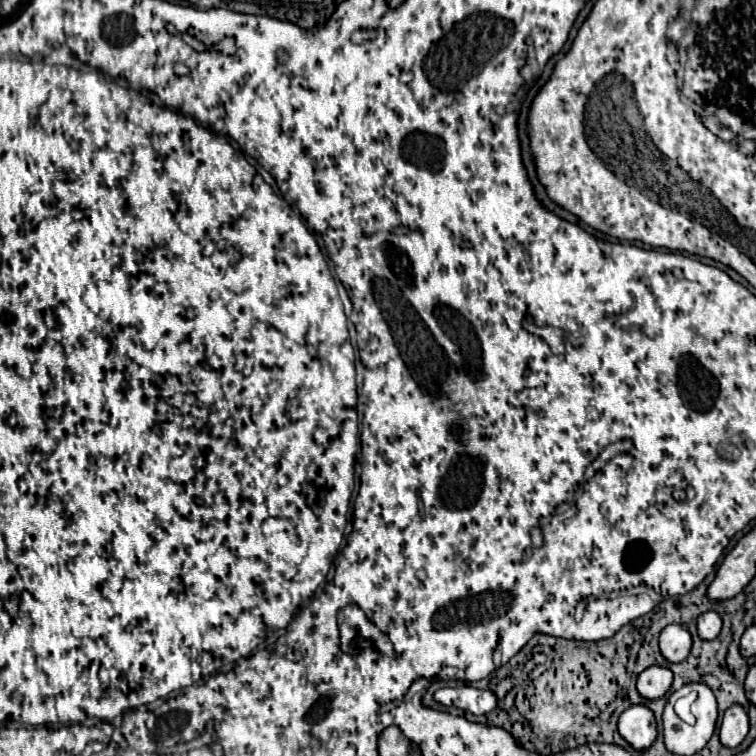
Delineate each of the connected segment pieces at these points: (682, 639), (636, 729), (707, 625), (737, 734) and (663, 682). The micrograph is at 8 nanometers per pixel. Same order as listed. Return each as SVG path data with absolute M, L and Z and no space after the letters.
M667 625L661 631L659 647L669 663L681 663L691 651L691 635L681 625Z
M633 705L625 709L617 723L619 735L637 751L645 751L657 737L657 723L653 711L645 705Z
M707 611L707 613L699 615L697 631L699 631L701 639L707 639L707 641L715 639L721 631L721 617L715 611Z
M729 707L723 715L723 721L721 721L721 729L719 729L719 737L721 737L721 743L725 747L737 747L745 735L749 731L749 717L745 713L743 707Z
M649 667L637 677L637 691L645 699L659 699L663 697L673 681L673 673L665 667Z

